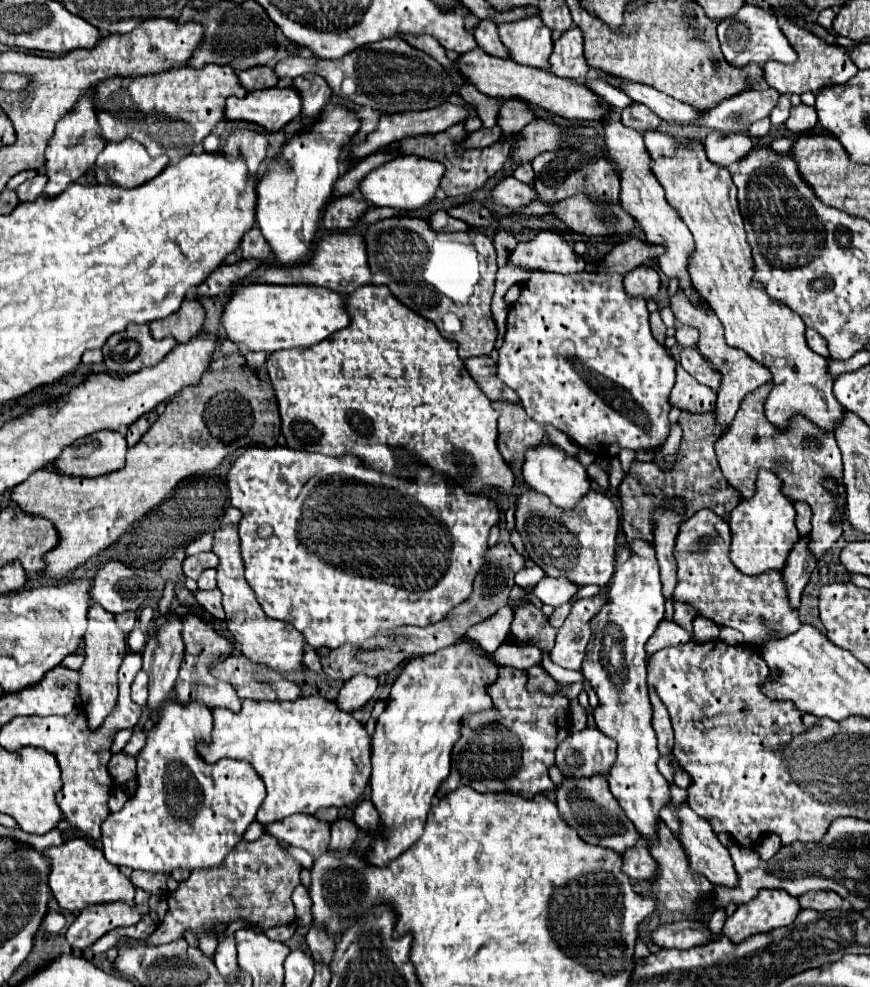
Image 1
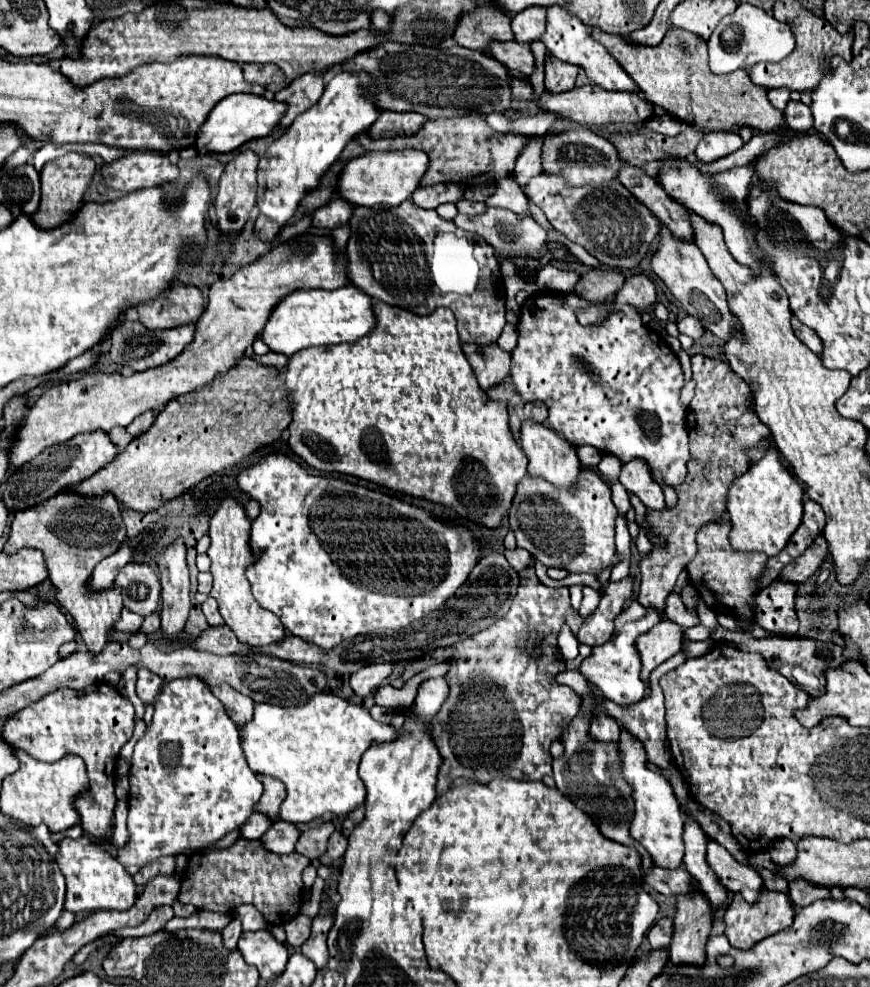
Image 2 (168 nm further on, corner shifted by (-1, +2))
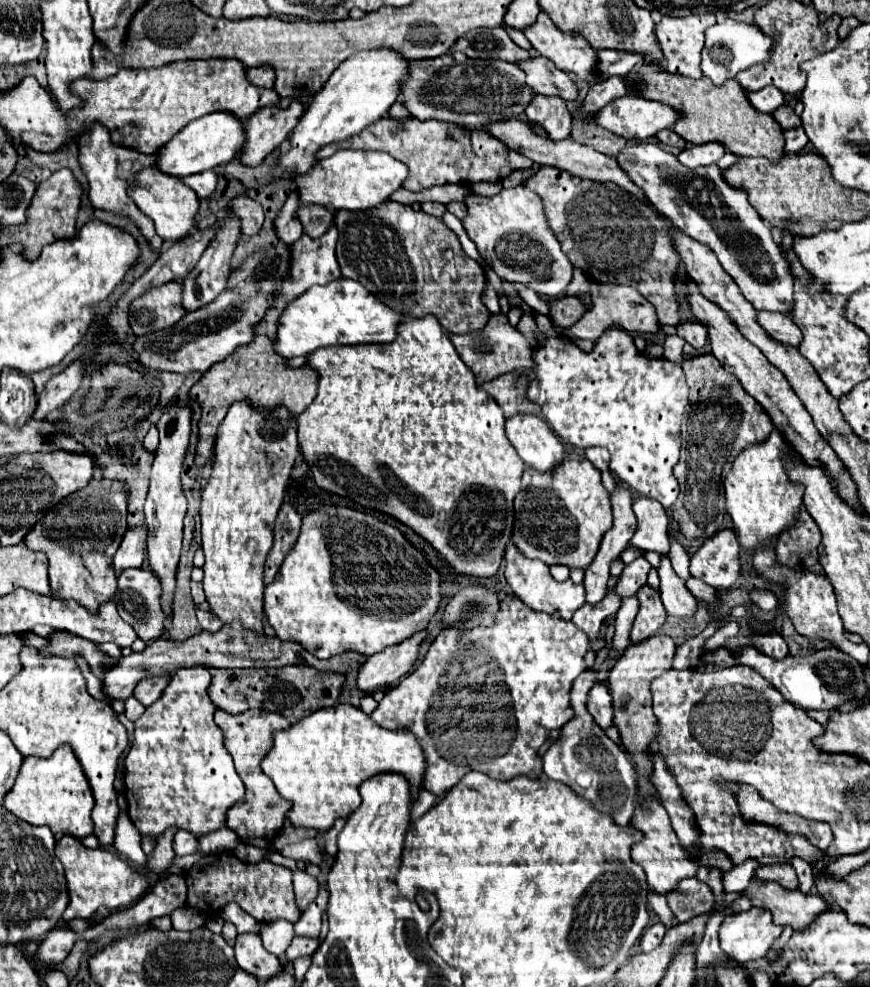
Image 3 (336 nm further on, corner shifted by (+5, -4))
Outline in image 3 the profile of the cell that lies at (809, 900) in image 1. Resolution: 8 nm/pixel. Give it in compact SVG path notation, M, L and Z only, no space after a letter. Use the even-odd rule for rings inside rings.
M771 863L771 865L761 865L755 871L755 879L759 881L775 881L785 889L797 889L797 875L795 869L789 863Z

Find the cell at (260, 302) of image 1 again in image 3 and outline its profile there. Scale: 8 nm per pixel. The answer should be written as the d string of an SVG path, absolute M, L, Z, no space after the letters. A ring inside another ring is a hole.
M339 279L323 287L311 287L299 299L287 305L277 331L275 349L285 359L309 355L319 347L357 345L357 343L391 343L403 315L381 303L359 281Z

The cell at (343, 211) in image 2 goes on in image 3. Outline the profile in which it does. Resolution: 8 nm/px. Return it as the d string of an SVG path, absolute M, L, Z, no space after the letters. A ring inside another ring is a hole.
M299 205L297 217L309 237L321 237L333 223L333 211L321 205Z

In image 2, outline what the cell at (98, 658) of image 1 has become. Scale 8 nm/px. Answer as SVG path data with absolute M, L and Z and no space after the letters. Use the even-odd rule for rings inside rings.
M59 493L13 515L3 553L13 555L23 547L39 549L43 553L49 579L57 587L59 605L75 619L77 631L87 649L97 655L111 643L109 637L115 633L115 623L121 617L123 603L117 589L93 595L85 591L85 583L89 581L93 567L115 553L123 539L125 525L121 521L121 507L117 507L117 501L111 495L105 495L105 499L77 499L75 495Z

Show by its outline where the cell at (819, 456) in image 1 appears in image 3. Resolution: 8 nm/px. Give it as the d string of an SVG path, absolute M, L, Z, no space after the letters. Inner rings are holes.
M753 589L751 593L749 593L749 597L751 597L751 601L757 605L757 607L761 607L763 611L771 611L773 607L777 607L777 595L773 593L773 591L769 591L769 589Z

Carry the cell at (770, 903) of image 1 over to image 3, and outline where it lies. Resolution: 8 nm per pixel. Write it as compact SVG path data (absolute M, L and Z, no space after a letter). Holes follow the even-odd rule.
M753 907L743 913L727 915L719 929L719 941L727 957L745 965L765 957L781 931L783 927L773 923L767 909Z

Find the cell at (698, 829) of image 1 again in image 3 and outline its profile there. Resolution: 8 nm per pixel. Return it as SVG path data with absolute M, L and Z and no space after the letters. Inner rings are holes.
M751 879L745 895L753 907L765 907L773 913L777 925L789 925L793 931L803 931L817 915L829 911L829 905L819 895L803 895L801 891L789 891L781 885L763 885L763 881Z

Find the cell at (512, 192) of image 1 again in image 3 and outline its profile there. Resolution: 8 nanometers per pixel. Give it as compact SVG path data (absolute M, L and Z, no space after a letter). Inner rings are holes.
M541 167L529 181L527 187L539 193L545 201L545 213L549 219L551 229L559 237L563 251L571 259L573 267L579 267L581 271L589 271L589 279L597 283L617 283L617 285L631 285L635 287L649 303L655 305L657 317L661 325L679 325L679 299L675 293L675 281L679 279L677 269L681 263L681 255L673 247L673 229L669 223L661 221L659 215L651 207L647 207L643 201L635 197L623 197L623 189L619 189L613 183L599 183L575 177L563 169L557 167Z

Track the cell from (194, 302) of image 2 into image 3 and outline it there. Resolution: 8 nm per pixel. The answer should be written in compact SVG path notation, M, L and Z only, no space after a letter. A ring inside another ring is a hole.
M177 281L149 289L129 305L129 325L137 337L169 329L183 315L181 285Z

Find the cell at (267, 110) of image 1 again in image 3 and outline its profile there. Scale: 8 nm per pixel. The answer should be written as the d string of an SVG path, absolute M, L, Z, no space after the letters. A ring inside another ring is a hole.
M211 113L207 117L199 117L187 123L169 143L165 143L157 151L155 165L161 173L181 179L181 177L195 175L207 169L215 169L217 165L229 163L239 151L241 143L243 143L241 121L237 117L231 117L231 113Z

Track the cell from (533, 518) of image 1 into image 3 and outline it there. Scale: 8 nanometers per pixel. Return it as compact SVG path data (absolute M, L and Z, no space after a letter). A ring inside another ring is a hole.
M567 455L555 469L551 471L535 471L531 467L525 469L521 479L523 489L515 497L515 527L513 527L513 543L517 549L531 559L539 559L547 565L567 565L567 567L579 567L585 569L591 559L595 557L599 543L603 539L603 533L611 527L611 503L609 493L601 483L601 471L593 467L591 461L585 457Z

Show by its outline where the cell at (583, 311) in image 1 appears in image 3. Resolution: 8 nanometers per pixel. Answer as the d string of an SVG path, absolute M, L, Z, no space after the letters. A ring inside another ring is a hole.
M607 329L589 353L573 345L567 337L547 339L543 347L533 351L533 361L537 379L527 387L527 397L541 407L551 429L565 443L579 449L605 447L611 453L609 469L621 483L629 485L643 497L657 499L665 509L669 509L679 495L679 483L673 477L673 467L679 461L679 427L689 405L683 369L663 357L643 357L623 329Z

